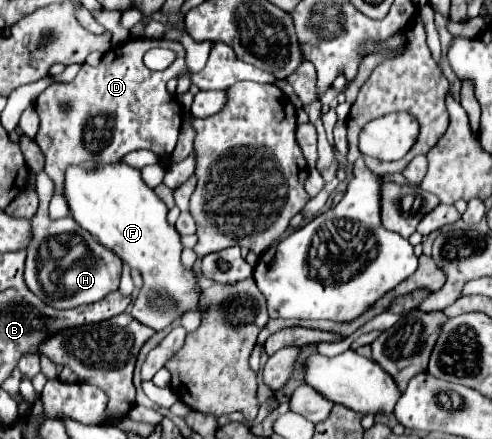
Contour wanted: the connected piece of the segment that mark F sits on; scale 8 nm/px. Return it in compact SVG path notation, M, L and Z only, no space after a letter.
M123 161L95 165L91 171L83 165L69 165L63 187L63 195L75 223L127 261L131 269L139 269L143 273L143 287L131 309L131 315L139 323L161 331L175 323L183 311L197 311L199 287L193 271L181 265L183 247L179 233L167 223L165 203L145 185L139 169Z

